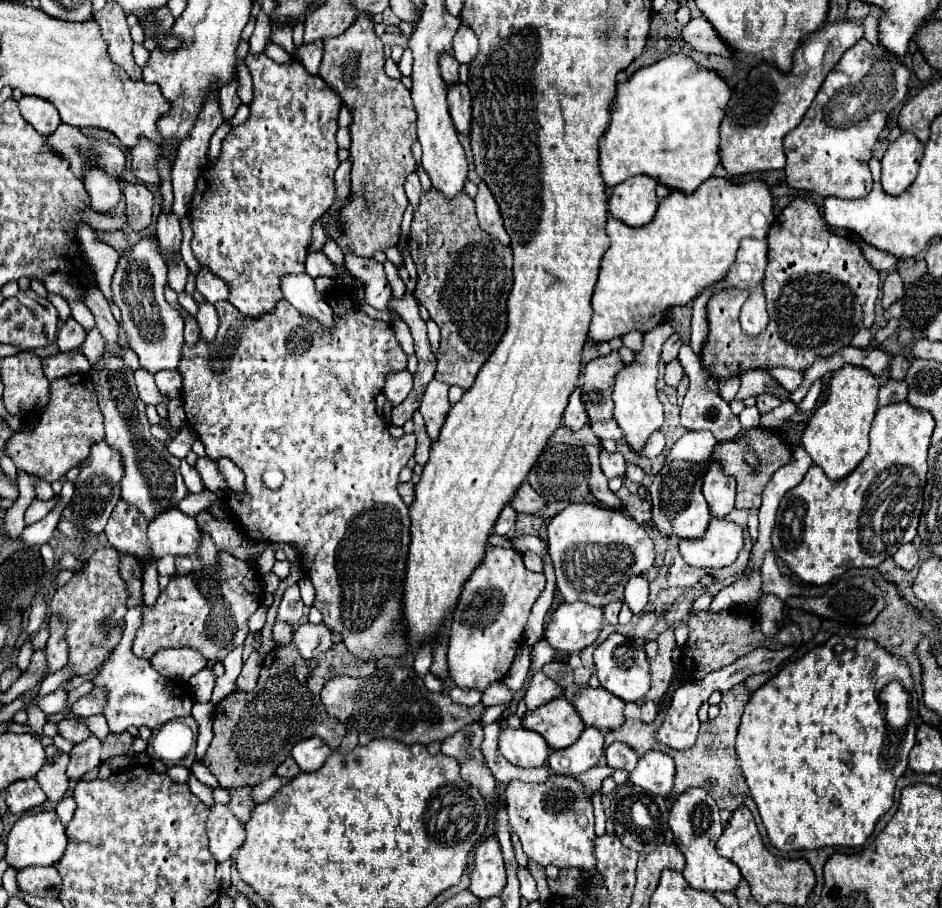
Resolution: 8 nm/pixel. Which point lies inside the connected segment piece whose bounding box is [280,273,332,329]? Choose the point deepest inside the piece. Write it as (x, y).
(299, 289)

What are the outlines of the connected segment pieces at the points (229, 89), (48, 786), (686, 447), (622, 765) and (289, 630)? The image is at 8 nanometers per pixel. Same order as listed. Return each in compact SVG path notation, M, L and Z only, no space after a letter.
M236 71L236 79L226 83L226 85L222 85L222 89L218 93L218 99L220 99L220 105L222 105L220 109L222 109L226 119L230 119L236 113L236 109L240 107L240 99L236 95L236 87L238 87L238 71Z
M54 745L46 747L46 761L36 775L36 781L50 801L60 801L66 795L68 789L68 777L64 773L66 765L68 753L60 753Z
M688 431L682 439L674 443L666 463L670 463L672 459L688 459L688 461L704 463L710 459L716 443L718 441L708 431Z
M612 743L612 745L608 745L606 751L604 751L604 755L606 755L608 765L614 767L614 769L632 771L636 767L636 761L638 761L634 749L628 747L628 745L624 745L624 743Z
M274 621L274 625L272 625L272 639L278 645L288 645L292 641L292 633L294 633L294 627L290 623Z

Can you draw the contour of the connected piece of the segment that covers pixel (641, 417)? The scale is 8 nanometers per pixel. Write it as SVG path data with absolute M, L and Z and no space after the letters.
M668 323L658 325L652 333L644 335L644 349L636 353L636 361L632 365L626 365L620 373L620 377L616 377L616 385L614 385L614 419L618 423L618 427L624 433L624 439L628 441L628 447L638 453L642 451L642 447L646 445L648 437L658 431L662 427L662 403L656 397L656 379L658 379L658 359L660 359L660 349L664 345L664 341L674 333L674 329Z

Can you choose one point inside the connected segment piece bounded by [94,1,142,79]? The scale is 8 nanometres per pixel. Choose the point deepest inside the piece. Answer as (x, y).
(112, 21)

